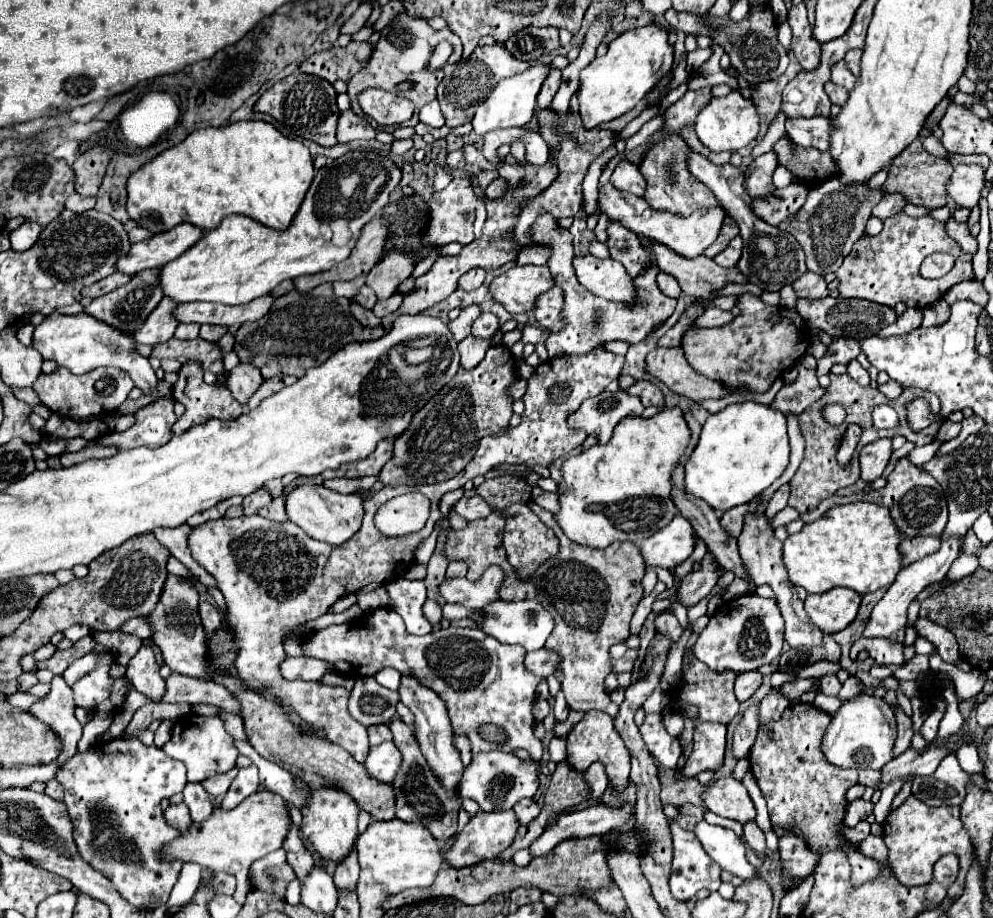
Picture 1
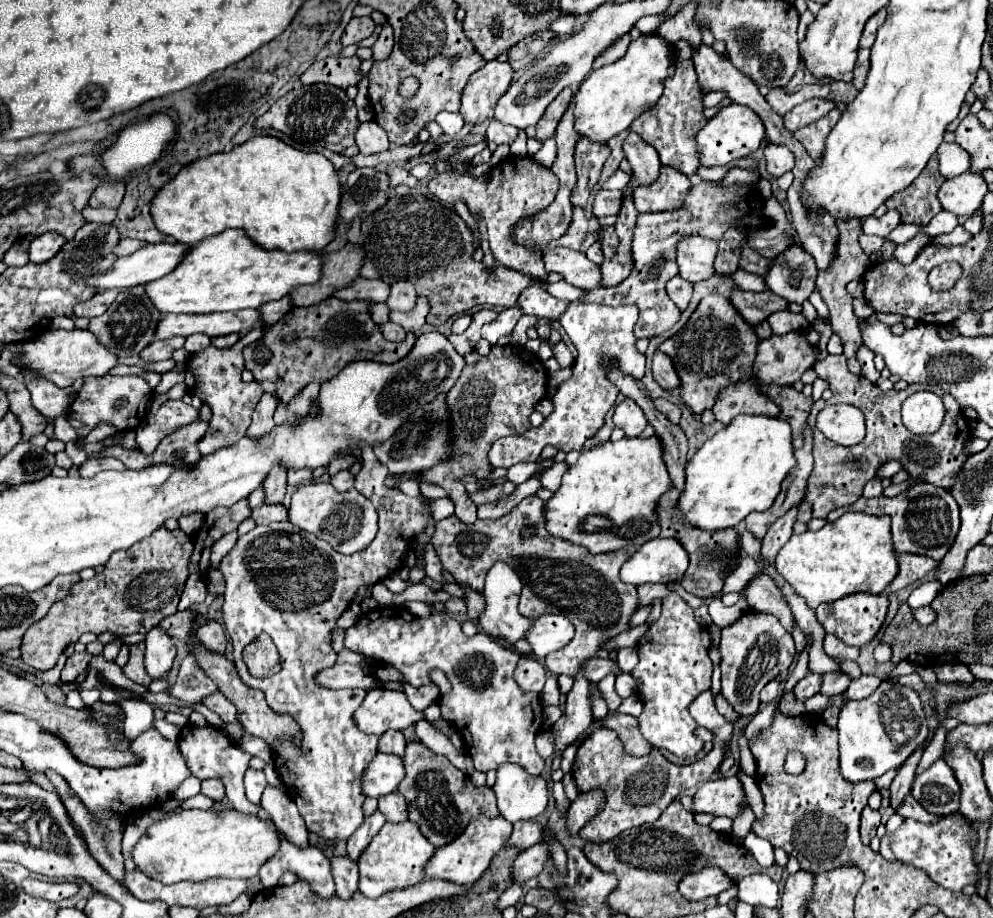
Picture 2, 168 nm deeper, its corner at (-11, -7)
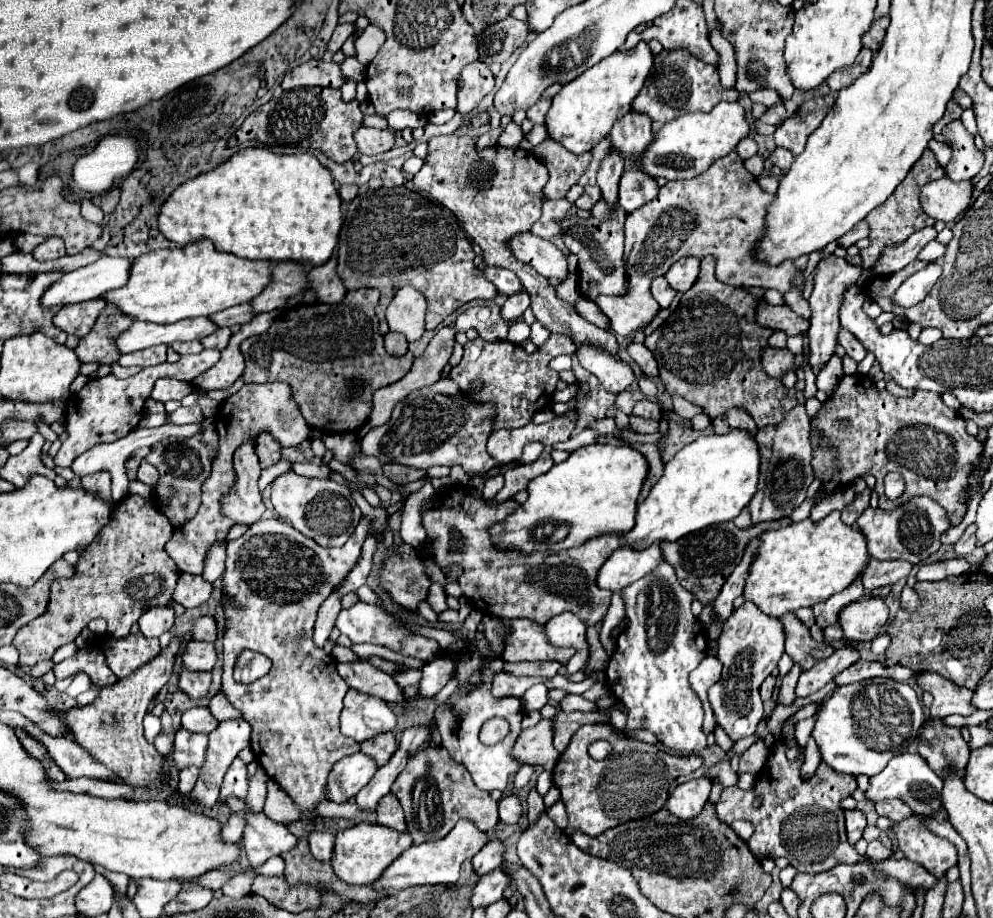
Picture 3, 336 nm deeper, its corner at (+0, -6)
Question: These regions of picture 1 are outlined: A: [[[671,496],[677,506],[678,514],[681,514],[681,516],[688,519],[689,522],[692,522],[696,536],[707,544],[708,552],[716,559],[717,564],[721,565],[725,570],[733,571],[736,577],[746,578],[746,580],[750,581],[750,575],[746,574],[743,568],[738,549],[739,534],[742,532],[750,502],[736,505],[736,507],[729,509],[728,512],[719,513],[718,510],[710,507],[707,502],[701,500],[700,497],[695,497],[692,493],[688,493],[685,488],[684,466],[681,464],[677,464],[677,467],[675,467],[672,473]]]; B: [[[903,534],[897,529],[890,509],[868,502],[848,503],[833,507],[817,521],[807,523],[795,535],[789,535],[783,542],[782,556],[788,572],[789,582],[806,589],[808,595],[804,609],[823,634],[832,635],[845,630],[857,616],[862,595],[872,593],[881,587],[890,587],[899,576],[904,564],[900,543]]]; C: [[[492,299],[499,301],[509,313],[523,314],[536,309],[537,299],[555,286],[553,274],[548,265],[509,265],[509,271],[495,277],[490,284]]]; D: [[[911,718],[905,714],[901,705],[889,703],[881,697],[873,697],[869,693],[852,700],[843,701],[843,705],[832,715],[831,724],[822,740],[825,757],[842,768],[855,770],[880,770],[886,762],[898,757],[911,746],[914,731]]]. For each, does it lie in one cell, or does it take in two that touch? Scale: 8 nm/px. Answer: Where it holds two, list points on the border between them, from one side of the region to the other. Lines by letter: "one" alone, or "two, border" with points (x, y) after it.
A: two, border (720, 513), (719, 523), (732, 535), (738, 537)
B: two, border (808, 594), (825, 592), (833, 587), (846, 587), (861, 595)
C: one
D: two, border (889, 706), (892, 708), (895, 717), (896, 735), (892, 748), (894, 756)

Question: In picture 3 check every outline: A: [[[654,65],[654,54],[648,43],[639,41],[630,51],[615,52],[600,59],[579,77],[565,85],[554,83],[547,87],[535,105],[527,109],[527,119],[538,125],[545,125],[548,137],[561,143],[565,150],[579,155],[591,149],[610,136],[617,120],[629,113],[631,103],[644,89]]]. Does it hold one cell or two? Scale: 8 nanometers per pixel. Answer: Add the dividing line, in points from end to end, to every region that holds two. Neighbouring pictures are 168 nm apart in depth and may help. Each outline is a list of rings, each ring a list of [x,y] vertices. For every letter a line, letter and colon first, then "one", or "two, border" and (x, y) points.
A: two, border (562, 85), (552, 97), (544, 123)

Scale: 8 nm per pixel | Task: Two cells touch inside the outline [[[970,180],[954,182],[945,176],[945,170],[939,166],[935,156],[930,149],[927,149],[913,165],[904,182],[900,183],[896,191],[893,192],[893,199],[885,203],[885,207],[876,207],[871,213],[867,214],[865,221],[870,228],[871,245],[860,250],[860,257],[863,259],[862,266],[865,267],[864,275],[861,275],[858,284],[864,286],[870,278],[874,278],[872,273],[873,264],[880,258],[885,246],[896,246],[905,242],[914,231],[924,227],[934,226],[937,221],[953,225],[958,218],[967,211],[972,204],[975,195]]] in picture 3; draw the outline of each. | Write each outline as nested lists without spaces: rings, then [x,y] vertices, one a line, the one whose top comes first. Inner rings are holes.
[[[927,149],[913,165],[904,182],[900,183],[900,186],[892,193],[893,199],[889,199],[889,203],[885,203],[885,207],[876,207],[876,210],[867,214],[864,220],[869,224],[871,245],[860,250],[860,257],[863,259],[862,266],[865,267],[864,275],[861,275],[858,282],[860,286],[863,287],[870,278],[874,278],[874,273],[872,273],[873,264],[880,258],[885,246],[896,246],[898,243],[905,242],[905,239],[909,238],[909,235],[912,235],[914,231],[934,226],[936,221],[926,215],[921,208],[920,193],[926,183],[943,177],[946,177],[944,168],[939,166],[932,151]]]
[[[943,177],[930,181],[922,187],[921,208],[936,222],[953,225],[972,204],[973,189],[970,180],[954,182]]]

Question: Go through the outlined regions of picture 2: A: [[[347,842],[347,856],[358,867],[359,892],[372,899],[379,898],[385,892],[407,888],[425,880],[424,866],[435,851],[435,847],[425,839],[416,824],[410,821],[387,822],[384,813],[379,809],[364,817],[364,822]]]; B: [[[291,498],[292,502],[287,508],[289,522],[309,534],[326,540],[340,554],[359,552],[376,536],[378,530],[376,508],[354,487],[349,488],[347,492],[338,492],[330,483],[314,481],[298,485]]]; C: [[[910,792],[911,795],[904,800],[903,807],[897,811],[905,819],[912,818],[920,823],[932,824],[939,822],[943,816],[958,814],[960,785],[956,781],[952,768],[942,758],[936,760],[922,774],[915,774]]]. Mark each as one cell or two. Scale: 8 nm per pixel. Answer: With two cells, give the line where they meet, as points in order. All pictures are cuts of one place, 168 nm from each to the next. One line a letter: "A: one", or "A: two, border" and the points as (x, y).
A: two, border (386, 821), (359, 853), (355, 863)
B: one
C: two, border (910, 795), (925, 809), (942, 817)

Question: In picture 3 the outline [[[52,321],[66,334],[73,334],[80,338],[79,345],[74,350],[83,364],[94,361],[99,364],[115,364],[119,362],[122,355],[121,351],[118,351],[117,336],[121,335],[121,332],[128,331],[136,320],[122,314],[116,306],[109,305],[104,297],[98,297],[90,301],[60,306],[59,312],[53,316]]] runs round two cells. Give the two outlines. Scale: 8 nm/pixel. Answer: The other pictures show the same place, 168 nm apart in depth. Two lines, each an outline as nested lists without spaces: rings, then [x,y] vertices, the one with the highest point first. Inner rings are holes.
[[[98,297],[90,301],[60,306],[59,312],[53,316],[52,321],[66,334],[84,337],[88,335],[91,326],[94,325],[105,305],[109,305],[106,299]]]
[[[105,305],[97,316],[88,335],[80,337],[75,347],[77,358],[83,364],[98,362],[99,364],[115,364],[119,362],[121,351],[118,351],[117,336],[128,331],[136,321],[133,317],[122,314],[114,305]]]

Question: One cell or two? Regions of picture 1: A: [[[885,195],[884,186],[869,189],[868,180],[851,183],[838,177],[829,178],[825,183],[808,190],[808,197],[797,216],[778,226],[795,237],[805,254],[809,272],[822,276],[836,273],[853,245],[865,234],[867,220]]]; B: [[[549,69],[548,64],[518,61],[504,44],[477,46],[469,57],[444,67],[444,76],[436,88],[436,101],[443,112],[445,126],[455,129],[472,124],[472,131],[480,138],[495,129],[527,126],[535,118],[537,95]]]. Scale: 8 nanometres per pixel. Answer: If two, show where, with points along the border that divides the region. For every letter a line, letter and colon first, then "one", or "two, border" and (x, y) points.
A: one
B: two, border (530, 64), (522, 72), (502, 79), (475, 108), (471, 123)

